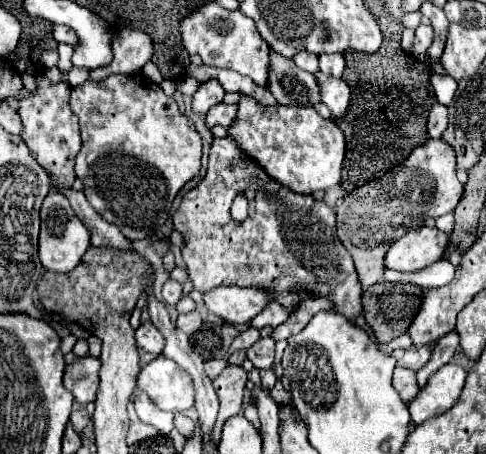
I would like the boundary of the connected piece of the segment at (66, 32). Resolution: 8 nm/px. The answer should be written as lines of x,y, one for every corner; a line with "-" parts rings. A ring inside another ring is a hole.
54,25
54,39
58,43
66,43
70,47
78,45
78,35
70,27
64,27
64,25

